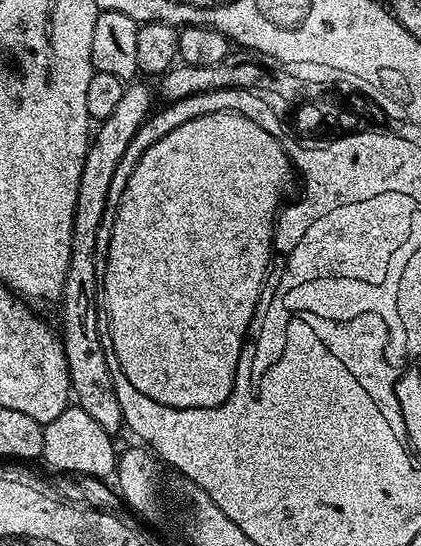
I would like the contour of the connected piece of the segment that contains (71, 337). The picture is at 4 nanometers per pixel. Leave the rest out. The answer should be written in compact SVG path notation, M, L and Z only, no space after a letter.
M137 79L132 83L126 84L123 91L123 99L119 99L118 105L115 106L115 111L111 111L111 115L107 115L107 119L100 122L92 134L89 150L85 160L81 162L79 191L75 195L73 202L71 263L65 267L65 282L59 290L61 325L65 328L63 344L65 346L67 367L69 368L69 383L72 396L75 398L79 408L87 411L87 415L91 415L91 419L95 419L95 423L99 423L99 427L103 427L103 431L107 431L110 435L117 435L117 432L122 432L125 420L123 419L123 411L119 407L119 398L115 396L115 383L111 379L111 371L107 367L107 355L105 354L107 345L103 340L103 329L102 326L101 329L97 326L97 317L99 321L99 270L95 267L95 235L99 235L103 211L109 208L109 192L111 191L111 179L115 179L115 167L119 167L119 159L123 159L123 151L127 151L127 147L131 143L131 139L135 139L139 127L151 116L155 109L153 93L144 83L146 84L144 80Z

